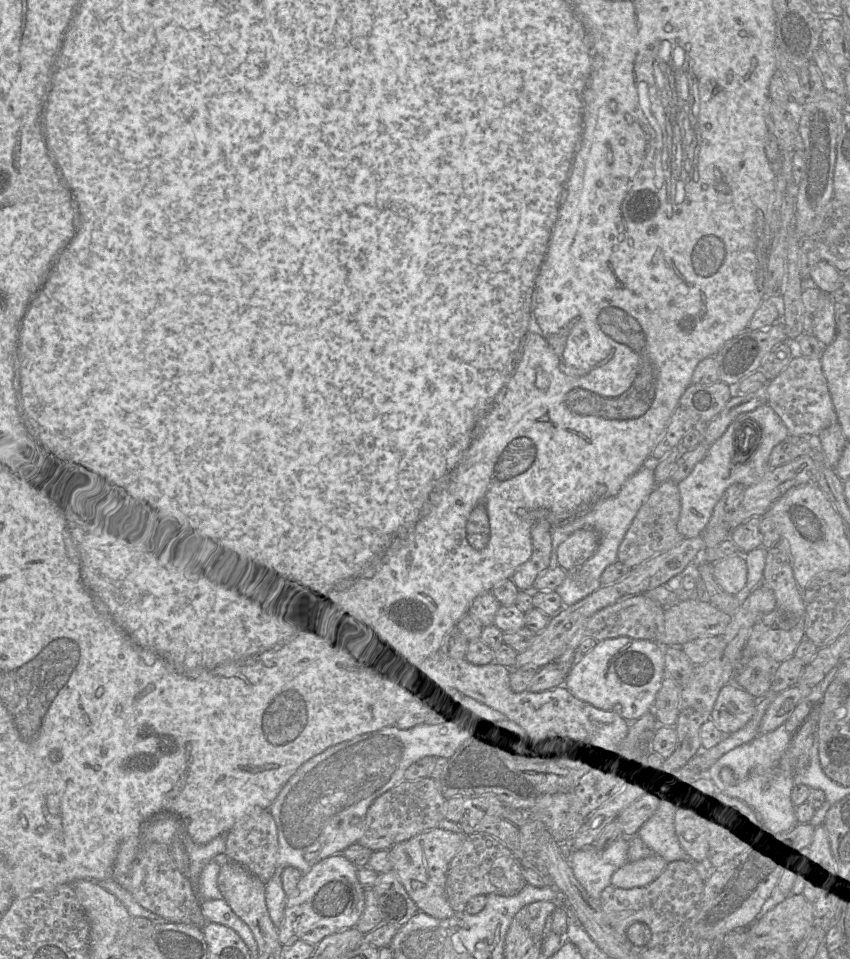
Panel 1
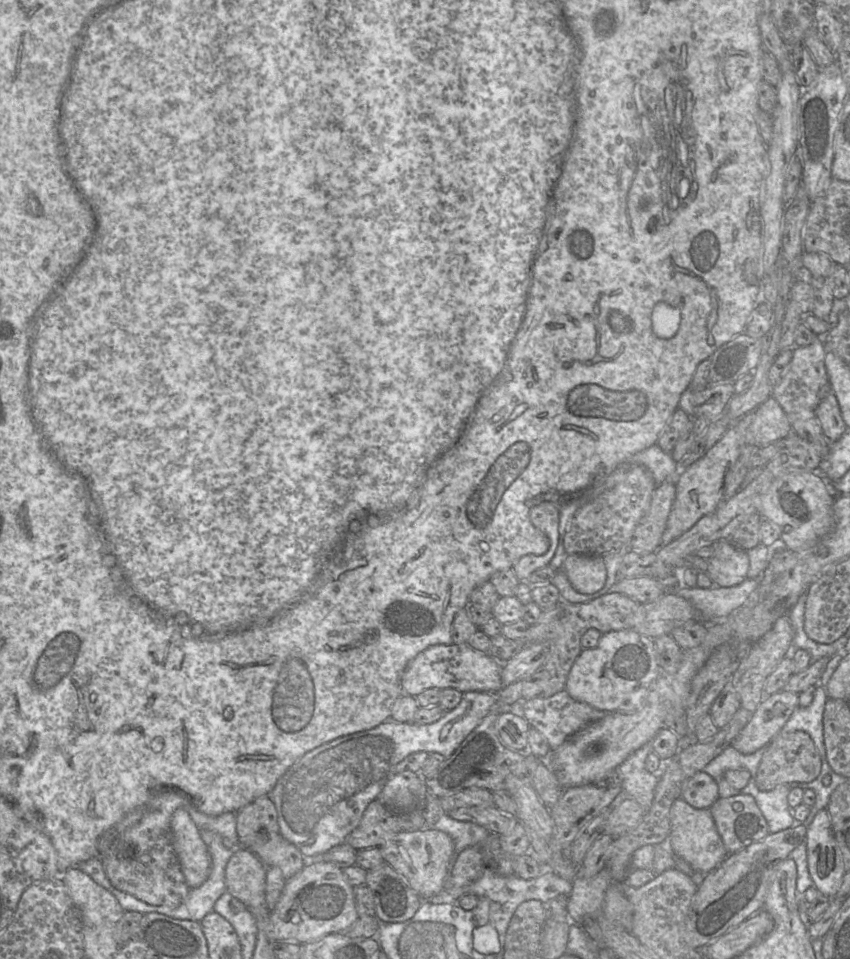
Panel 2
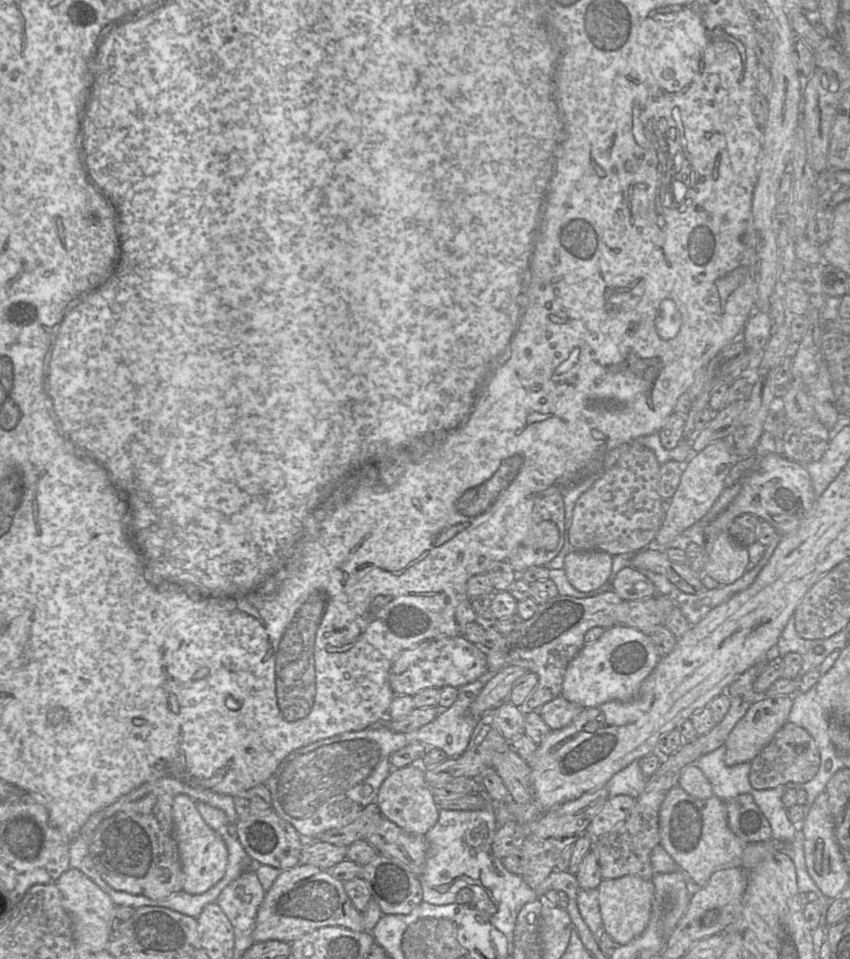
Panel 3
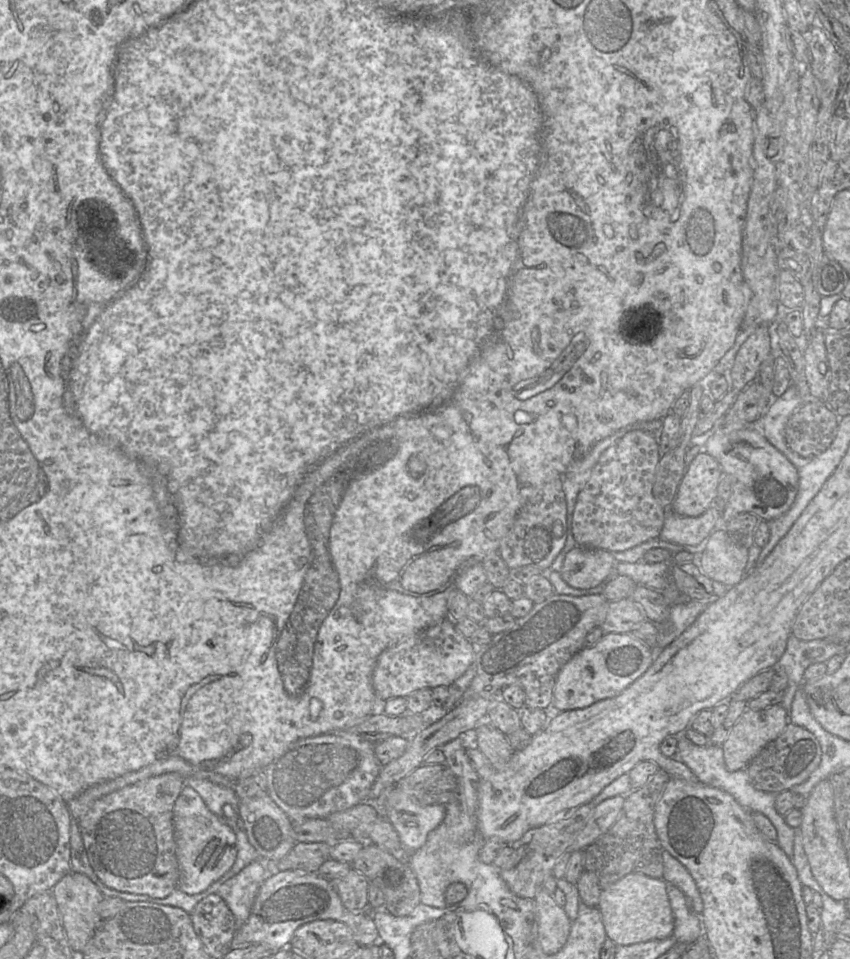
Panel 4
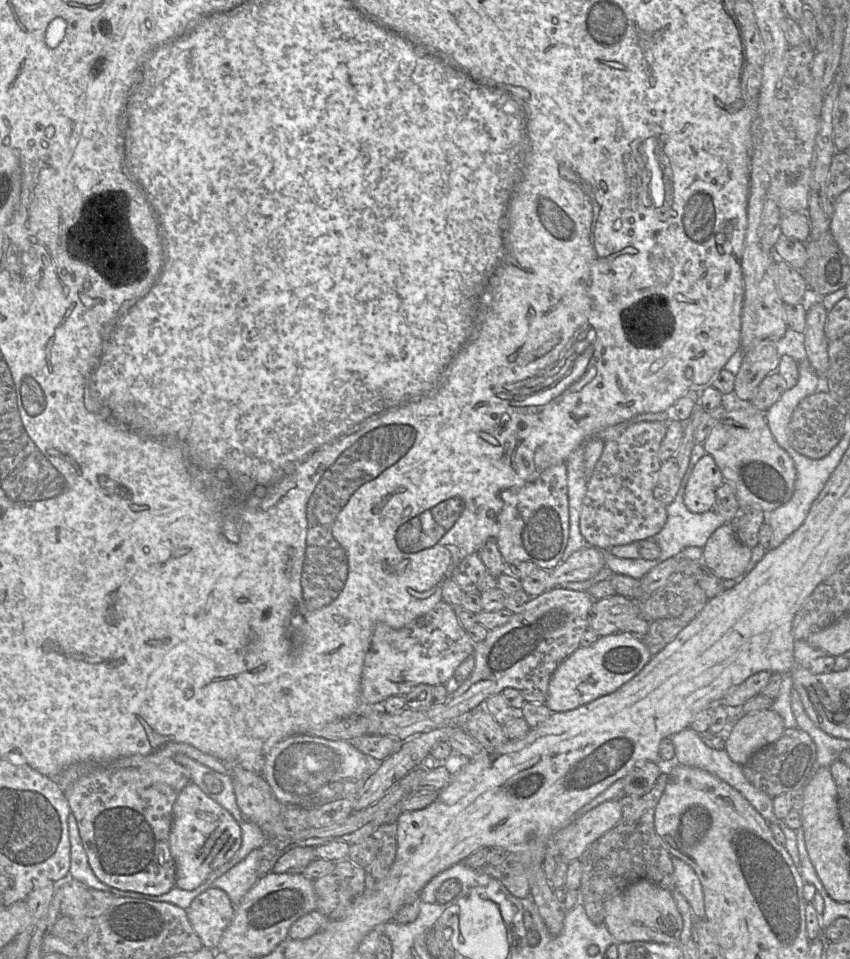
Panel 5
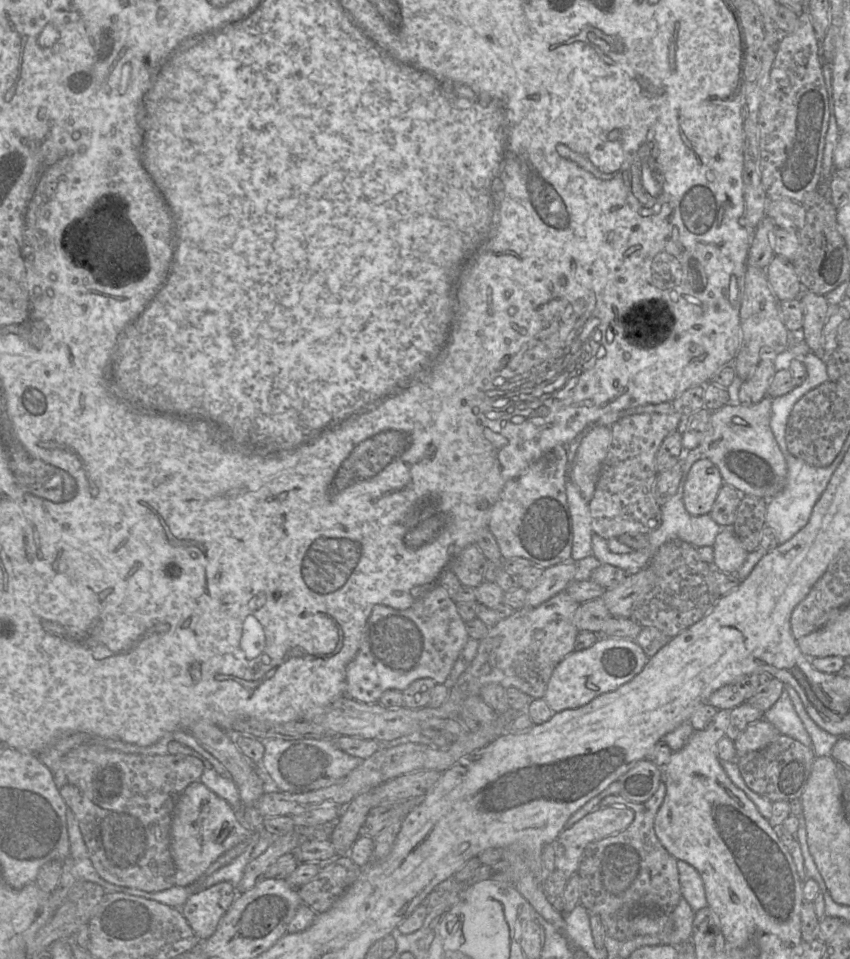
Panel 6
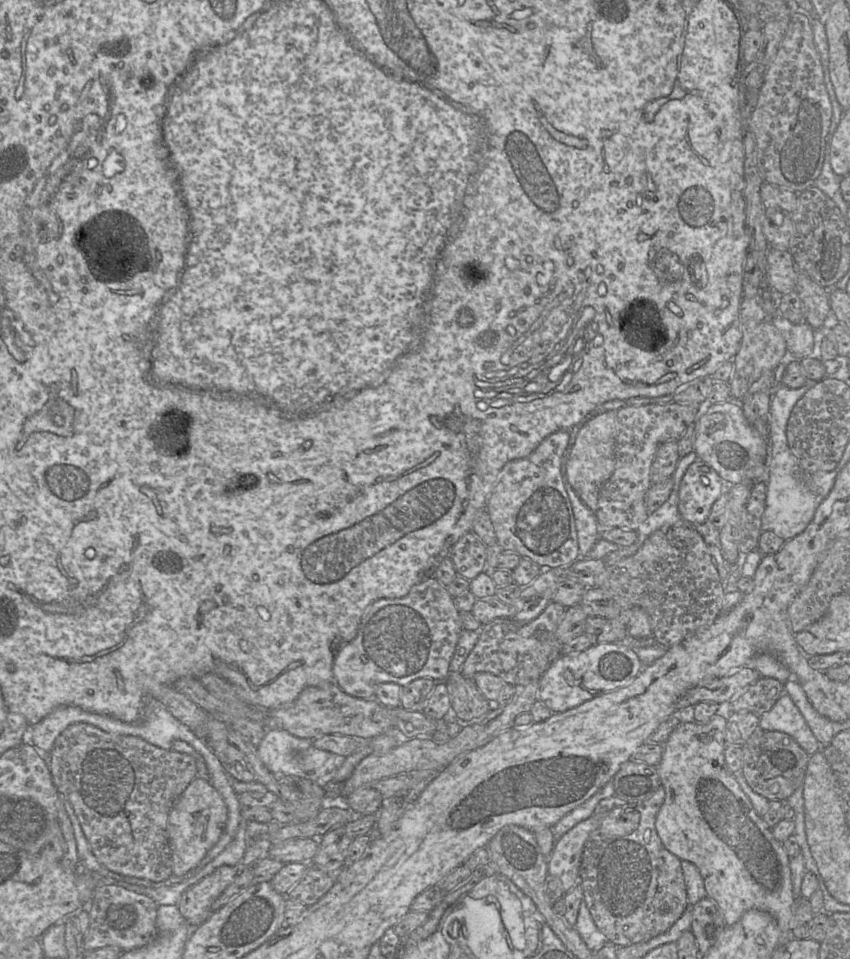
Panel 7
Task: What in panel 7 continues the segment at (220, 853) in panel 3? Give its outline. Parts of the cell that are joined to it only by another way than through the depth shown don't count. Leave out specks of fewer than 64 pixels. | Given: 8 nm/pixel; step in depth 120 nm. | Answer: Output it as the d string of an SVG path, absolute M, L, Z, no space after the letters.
M196 777L176 800L168 816L168 837L172 851L173 875L192 872L218 842L225 828L228 809L223 797L208 780Z

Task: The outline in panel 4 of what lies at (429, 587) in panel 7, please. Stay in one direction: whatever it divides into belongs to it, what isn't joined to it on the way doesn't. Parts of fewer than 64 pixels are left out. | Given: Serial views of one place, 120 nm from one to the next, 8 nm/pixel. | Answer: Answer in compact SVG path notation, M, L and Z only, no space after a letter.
M447 617L423 631L385 649L378 657L372 676L375 696L383 701L407 697L423 688L450 686L475 660L476 648Z

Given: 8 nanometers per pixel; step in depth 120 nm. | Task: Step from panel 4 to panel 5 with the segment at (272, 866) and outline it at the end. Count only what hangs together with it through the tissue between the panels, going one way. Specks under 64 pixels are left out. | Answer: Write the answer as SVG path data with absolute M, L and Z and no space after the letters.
M260 849L252 850L241 862L218 877L212 886L226 892L233 905L237 905L259 880L257 873L259 857Z

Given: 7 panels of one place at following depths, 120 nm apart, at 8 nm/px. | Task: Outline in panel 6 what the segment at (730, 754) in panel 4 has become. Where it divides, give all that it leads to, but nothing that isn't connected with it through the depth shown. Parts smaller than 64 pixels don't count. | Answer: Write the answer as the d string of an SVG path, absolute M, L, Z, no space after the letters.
M765 719L749 724L734 741L737 758L749 752L763 749L778 739L780 732Z

